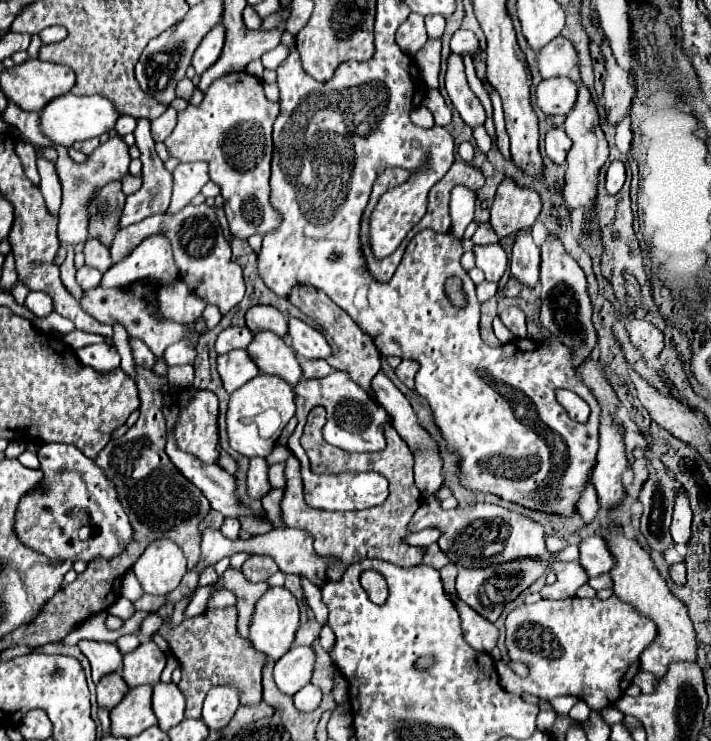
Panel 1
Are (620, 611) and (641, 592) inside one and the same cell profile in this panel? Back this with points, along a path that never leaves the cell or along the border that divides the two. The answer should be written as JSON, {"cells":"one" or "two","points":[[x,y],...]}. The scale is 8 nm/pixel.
{"cells":"two","points":[[614,594],[617,594],[622,600],[633,604],[634,608],[637,608],[638,612],[641,612],[644,616],[650,617],[655,622],[658,631]]}

